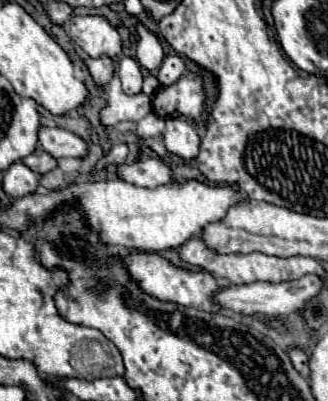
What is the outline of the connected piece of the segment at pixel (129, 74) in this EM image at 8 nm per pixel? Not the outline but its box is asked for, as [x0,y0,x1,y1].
[118,57,142,95]

